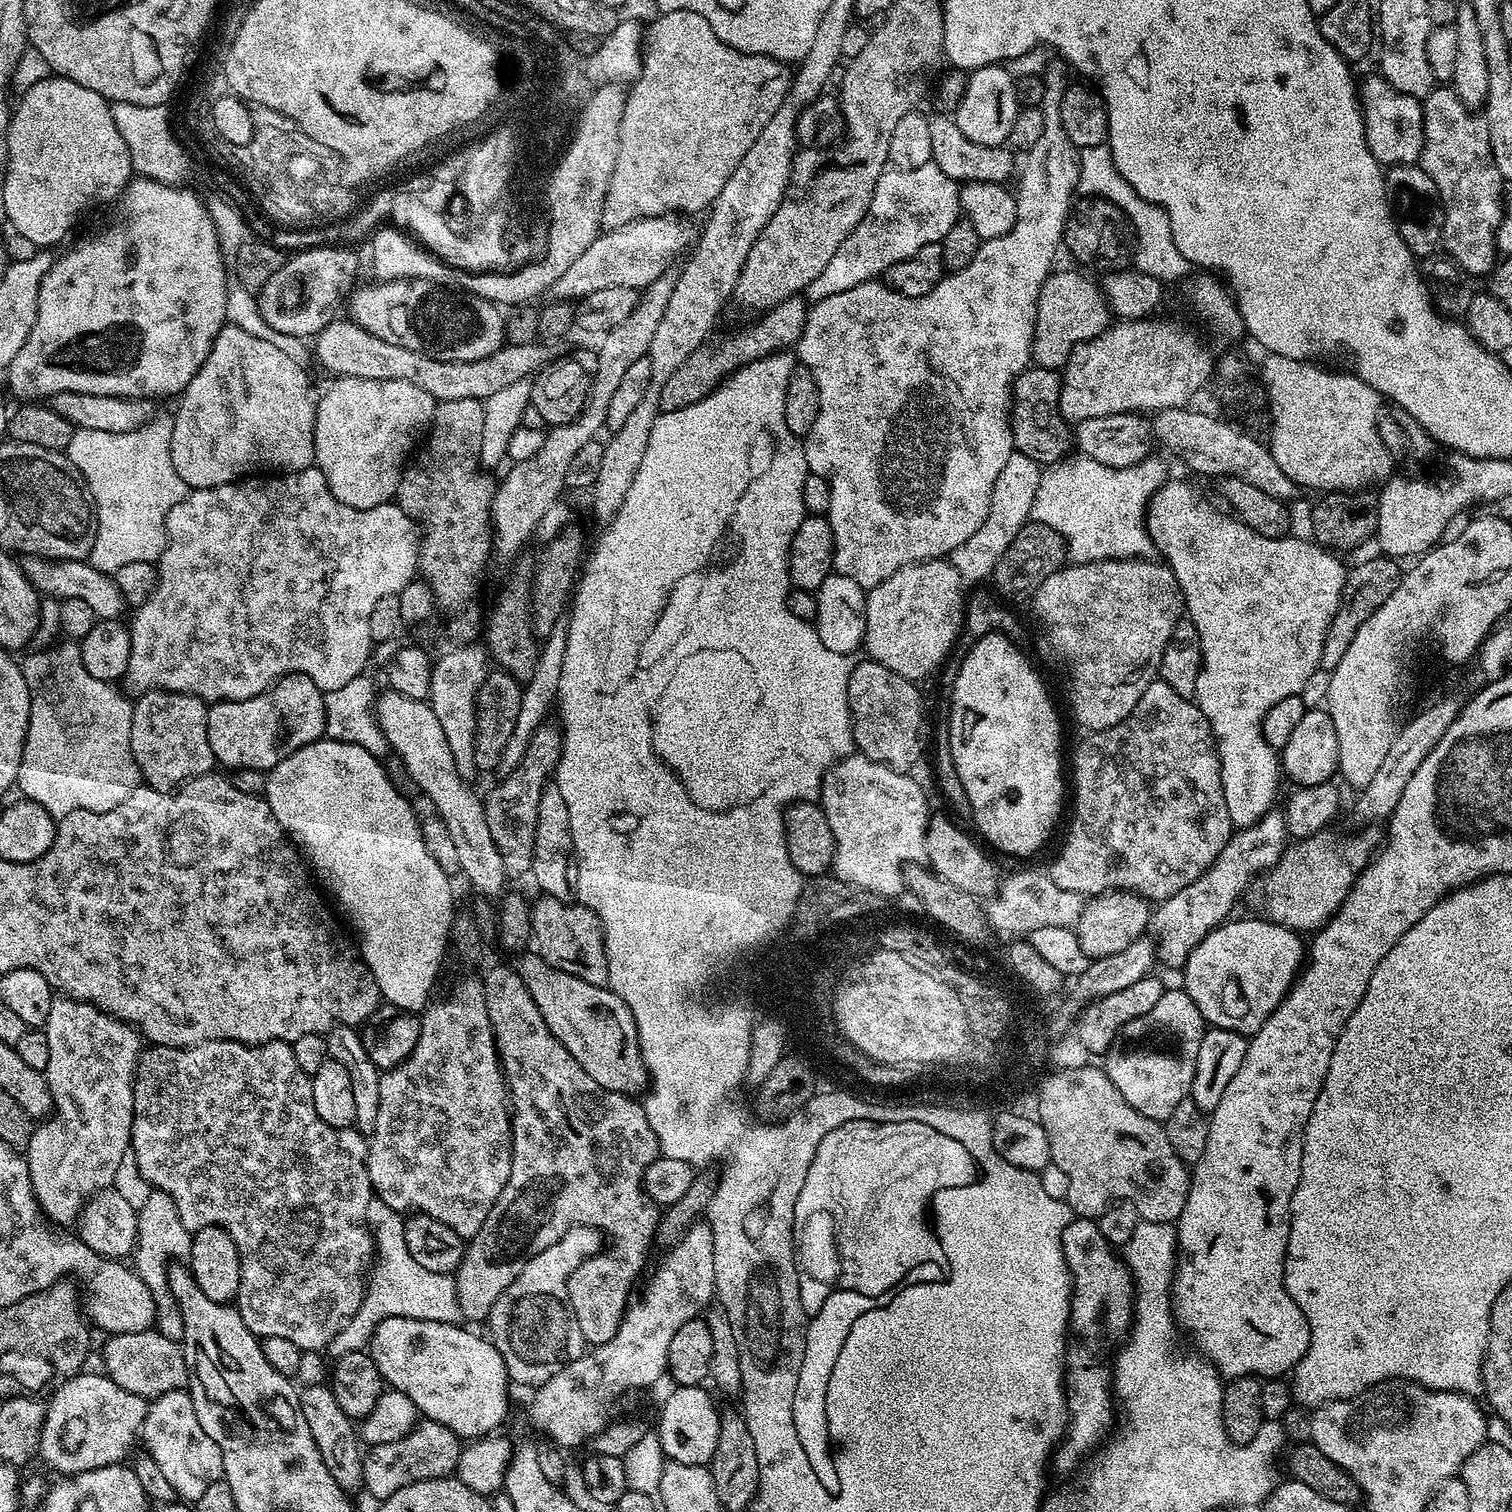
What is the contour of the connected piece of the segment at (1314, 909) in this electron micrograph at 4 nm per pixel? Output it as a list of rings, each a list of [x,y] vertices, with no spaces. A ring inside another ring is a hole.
[[[1325,830],[1314,834],[1305,840],[1289,843],[1280,856],[1280,861],[1274,867],[1268,869],[1264,880],[1264,908],[1267,919],[1273,924],[1280,924],[1284,928],[1290,928],[1297,934],[1311,933],[1319,930],[1335,916],[1337,910],[1344,905],[1344,900],[1352,892],[1356,885],[1356,879],[1373,859],[1378,848],[1376,836],[1372,832],[1360,832],[1349,840],[1339,840],[1331,836],[1331,831]]]

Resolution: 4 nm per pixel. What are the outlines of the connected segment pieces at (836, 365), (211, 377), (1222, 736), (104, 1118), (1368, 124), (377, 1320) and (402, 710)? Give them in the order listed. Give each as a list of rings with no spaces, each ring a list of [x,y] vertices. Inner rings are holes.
[[[1064,144],[1064,148],[1029,149],[1023,157],[1025,160],[1024,169],[1020,172],[1020,189],[1015,189],[1014,192],[1017,202],[1017,216],[1014,218],[1012,228],[1008,233],[1004,233],[1000,237],[985,239],[983,243],[981,243],[978,254],[974,254],[974,258],[965,266],[965,268],[949,271],[925,296],[904,296],[903,293],[896,291],[887,283],[883,282],[883,284],[880,284],[881,281],[879,279],[872,279],[866,281],[864,284],[854,286],[853,289],[843,290],[843,292],[838,294],[830,294],[826,298],[815,301],[808,309],[805,328],[802,330],[799,340],[797,340],[794,345],[794,352],[797,352],[795,352],[795,355],[798,357],[798,360],[798,355],[800,355],[800,360],[808,367],[809,374],[816,379],[816,392],[820,395],[820,409],[818,409],[817,412],[814,412],[814,415],[811,417],[810,427],[807,429],[806,439],[803,441],[804,457],[808,463],[809,473],[820,475],[829,484],[830,502],[826,519],[832,528],[832,537],[834,538],[834,546],[832,547],[833,569],[835,569],[837,573],[852,578],[855,582],[858,582],[858,586],[865,590],[871,590],[874,586],[878,586],[886,578],[890,578],[890,574],[894,574],[899,568],[904,568],[908,564],[917,564],[922,560],[934,560],[947,557],[956,547],[962,546],[962,544],[966,542],[966,540],[970,538],[984,522],[986,522],[987,511],[990,510],[991,491],[994,490],[994,484],[998,479],[998,474],[1002,471],[1002,466],[1005,466],[1006,460],[1010,458],[1014,451],[1012,447],[1012,430],[1009,424],[1010,399],[1013,397],[1013,384],[1016,381],[1016,377],[1020,372],[1029,367],[1030,361],[1032,360],[1032,335],[1034,334],[1034,326],[1036,325],[1036,299],[1040,293],[1040,287],[1044,285],[1044,280],[1053,271],[1054,265],[1052,265],[1052,259],[1056,256],[1056,247],[1061,247],[1064,239],[1064,230],[1069,223],[1068,207],[1071,206],[1072,196],[1074,196],[1074,193],[1077,191],[1077,187],[1072,184],[1072,180],[1080,183],[1080,164],[1072,164],[1072,151],[1075,149],[1077,148],[1074,145],[1071,146],[1071,148],[1068,148],[1068,144]]]
[[[233,322],[225,323],[212,352],[208,355],[203,367],[200,368],[196,377],[184,388],[179,397],[180,409],[172,423],[172,457],[178,470],[178,474],[188,483],[189,489],[217,488],[223,484],[234,484],[251,477],[253,474],[272,474],[286,472],[301,472],[304,468],[313,467],[317,463],[316,459],[316,422],[318,409],[318,392],[312,389],[312,380],[308,377],[308,372],[291,356],[288,352],[283,352],[276,344],[271,344],[268,340],[263,340],[260,336],[255,336],[252,332],[247,332],[244,328],[239,328]]]
[[[1169,479],[1148,503],[1146,527],[1152,547],[1162,555],[1163,563],[1174,574],[1174,578],[1180,587],[1183,607],[1186,609],[1187,619],[1198,630],[1200,639],[1200,673],[1196,683],[1195,703],[1199,704],[1202,714],[1212,727],[1212,737],[1216,740],[1216,752],[1220,755],[1220,773],[1222,774],[1222,790],[1226,798],[1226,810],[1230,810],[1230,818],[1237,829],[1248,828],[1257,824],[1267,812],[1273,811],[1276,800],[1276,791],[1280,788],[1282,781],[1282,760],[1277,749],[1272,748],[1266,742],[1262,734],[1260,723],[1266,718],[1266,714],[1272,706],[1282,702],[1284,698],[1299,696],[1307,686],[1308,679],[1320,668],[1320,655],[1322,654],[1322,642],[1326,638],[1326,630],[1334,618],[1334,614],[1340,605],[1340,596],[1344,593],[1344,577],[1346,575],[1346,564],[1343,564],[1336,556],[1331,556],[1324,548],[1316,544],[1307,544],[1304,540],[1292,540],[1293,538],[1266,538],[1254,530],[1250,530],[1235,516],[1215,512],[1194,489],[1180,480]]]
[[[63,994],[50,1002],[50,1018],[46,1018],[42,1031],[46,1034],[46,1042],[50,1042],[50,1062],[44,1075],[54,1111],[32,1129],[26,1149],[28,1173],[44,1215],[53,1225],[72,1226],[77,1223],[81,1208],[101,1189],[114,1184],[114,1173],[122,1163],[122,1154],[130,1150],[134,1106],[132,1082],[136,1077],[136,1063],[140,1061],[142,1037],[125,1020],[119,1020],[85,1000],[73,1000]]]
[[[1380,74],[1368,76],[1358,88],[1364,133],[1370,154],[1381,166],[1415,165],[1424,145],[1424,110],[1419,99],[1394,89]]]
[[[374,1196],[366,1208],[366,1218],[373,1234],[374,1250],[378,1259],[369,1273],[362,1306],[341,1325],[329,1344],[329,1351],[333,1351],[335,1357],[365,1351],[371,1343],[374,1330],[387,1317],[402,1315],[436,1321],[436,1296],[442,1294],[444,1280],[450,1277],[449,1273],[428,1270],[414,1260],[409,1246],[406,1245],[403,1215],[384,1203],[379,1196]]]
[[[388,690],[385,696],[383,693],[377,699],[375,716],[391,751],[396,751],[404,759],[413,782],[436,803],[437,810],[444,815],[448,836],[456,847],[456,860],[468,875],[469,882],[478,891],[499,897],[505,891],[504,879],[509,879],[510,873],[504,868],[502,854],[494,842],[494,834],[490,832],[484,801],[480,796],[476,797],[471,786],[460,777],[460,768],[456,765],[459,764],[458,758],[453,754],[452,743],[442,730],[442,722],[438,722],[431,704]]]

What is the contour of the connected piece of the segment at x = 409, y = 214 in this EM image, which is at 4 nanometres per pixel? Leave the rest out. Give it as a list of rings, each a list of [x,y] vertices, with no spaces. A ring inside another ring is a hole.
[[[456,150],[439,164],[436,172],[422,172],[406,182],[399,181],[395,186],[380,189],[377,195],[356,210],[355,219],[368,220],[369,229],[374,230],[381,225],[381,222],[387,221],[384,219],[390,218],[389,221],[395,227],[408,231],[433,256],[452,268],[450,256],[454,256],[452,252],[460,252],[460,248],[454,248],[454,246],[458,244],[464,246],[467,238],[457,227],[453,228],[449,218],[444,215],[444,211],[447,210],[456,192],[458,180],[468,171],[469,162],[466,162],[466,151]]]

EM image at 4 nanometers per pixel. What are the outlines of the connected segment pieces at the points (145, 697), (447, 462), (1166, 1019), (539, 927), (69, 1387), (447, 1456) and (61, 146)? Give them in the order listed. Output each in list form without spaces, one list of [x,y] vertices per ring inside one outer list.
[[[163,690],[145,692],[133,703],[130,742],[147,787],[175,790],[195,776],[213,771],[216,755],[210,750],[208,709],[197,696]]]
[[[474,398],[445,400],[436,409],[432,427],[426,443],[419,449],[414,463],[405,471],[400,481],[398,503],[410,514],[415,514],[428,527],[422,536],[422,572],[432,579],[437,597],[456,608],[464,608],[480,592],[480,575],[488,564],[488,555],[494,552],[494,525],[492,523],[492,501],[496,498],[497,485],[493,477],[482,470],[480,447],[482,446],[484,405]]]
[[[1182,988],[1172,990],[1167,989],[1162,998],[1159,999],[1158,1005],[1154,1008],[1156,1014],[1150,1014],[1149,1017],[1156,1017],[1156,1026],[1163,1030],[1164,1033],[1176,1036],[1179,1043],[1178,1056],[1174,1054],[1166,1054],[1164,1052],[1142,1052],[1140,1050],[1128,1050],[1122,1054],[1107,1053],[1102,1061],[1102,1066],[1116,1086],[1119,1092],[1136,1110],[1143,1116],[1147,1116],[1151,1120],[1163,1123],[1168,1120],[1177,1106],[1182,1100],[1191,1097],[1193,1088],[1193,1078],[1196,1072],[1196,1062],[1203,1043],[1204,1033],[1206,1031],[1206,1021],[1194,1005],[1188,992]]]
[[[545,895],[532,906],[533,939],[538,953],[548,964],[582,978],[590,984],[605,986],[609,980],[609,960],[605,950],[604,928],[596,911],[579,902]]]
[[[88,1372],[77,1373],[62,1386],[55,1389],[45,1407],[45,1414],[40,1439],[39,1459],[43,1459],[59,1475],[69,1476],[78,1473],[93,1472],[94,1469],[105,1468],[125,1461],[133,1442],[137,1441],[139,1430],[148,1413],[147,1399],[140,1395],[122,1390],[107,1374]]]
[[[425,1419],[417,1423],[411,1432],[398,1438],[398,1442],[374,1444],[367,1451],[362,1456],[362,1484],[365,1489],[368,1487],[370,1495],[377,1496],[377,1501],[382,1502],[390,1494],[402,1490],[402,1486],[410,1486],[423,1480],[443,1480],[451,1477],[460,1462],[462,1440],[454,1430]]]
[[[59,74],[49,75],[49,80],[40,80],[37,84],[32,84],[28,88],[28,93],[21,98],[20,104],[15,105],[12,113],[12,125],[10,126],[10,134],[8,135],[8,153],[10,163],[10,175],[5,177],[6,182],[2,188],[2,194],[7,202],[7,217],[12,220],[12,224],[29,240],[30,243],[36,244],[32,246],[52,246],[48,244],[56,244],[72,227],[76,224],[76,219],[83,214],[87,208],[92,208],[95,204],[104,204],[107,200],[115,201],[117,197],[123,193],[128,186],[128,181],[133,179],[134,171],[131,162],[131,150],[128,148],[126,138],[118,130],[115,124],[115,114],[113,105],[102,94],[98,94],[94,90],[90,90],[86,86],[82,86],[78,82],[69,80],[67,76]]]

